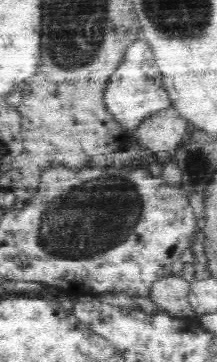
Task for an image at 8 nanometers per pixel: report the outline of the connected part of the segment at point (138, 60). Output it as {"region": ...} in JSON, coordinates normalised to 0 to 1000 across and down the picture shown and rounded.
{"region":[[[618,110],[599,130],[585,130],[544,185],[507,207],[498,246],[479,251],[488,301],[507,307],[535,337],[608,373],[687,318],[793,293],[779,257],[760,249],[737,196],[710,180],[714,166],[700,157],[696,130],[673,110]]]}

